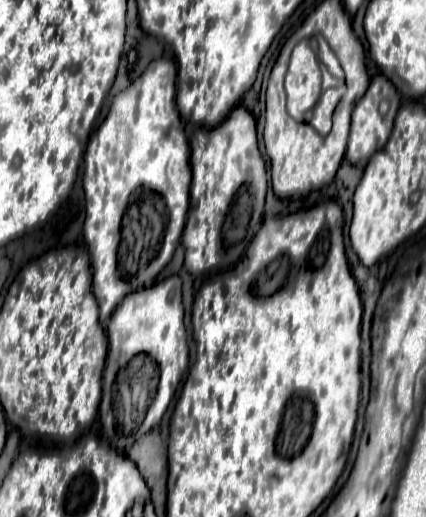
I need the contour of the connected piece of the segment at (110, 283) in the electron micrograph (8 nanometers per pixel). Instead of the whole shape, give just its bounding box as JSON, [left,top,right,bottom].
[82,56,192,322]

